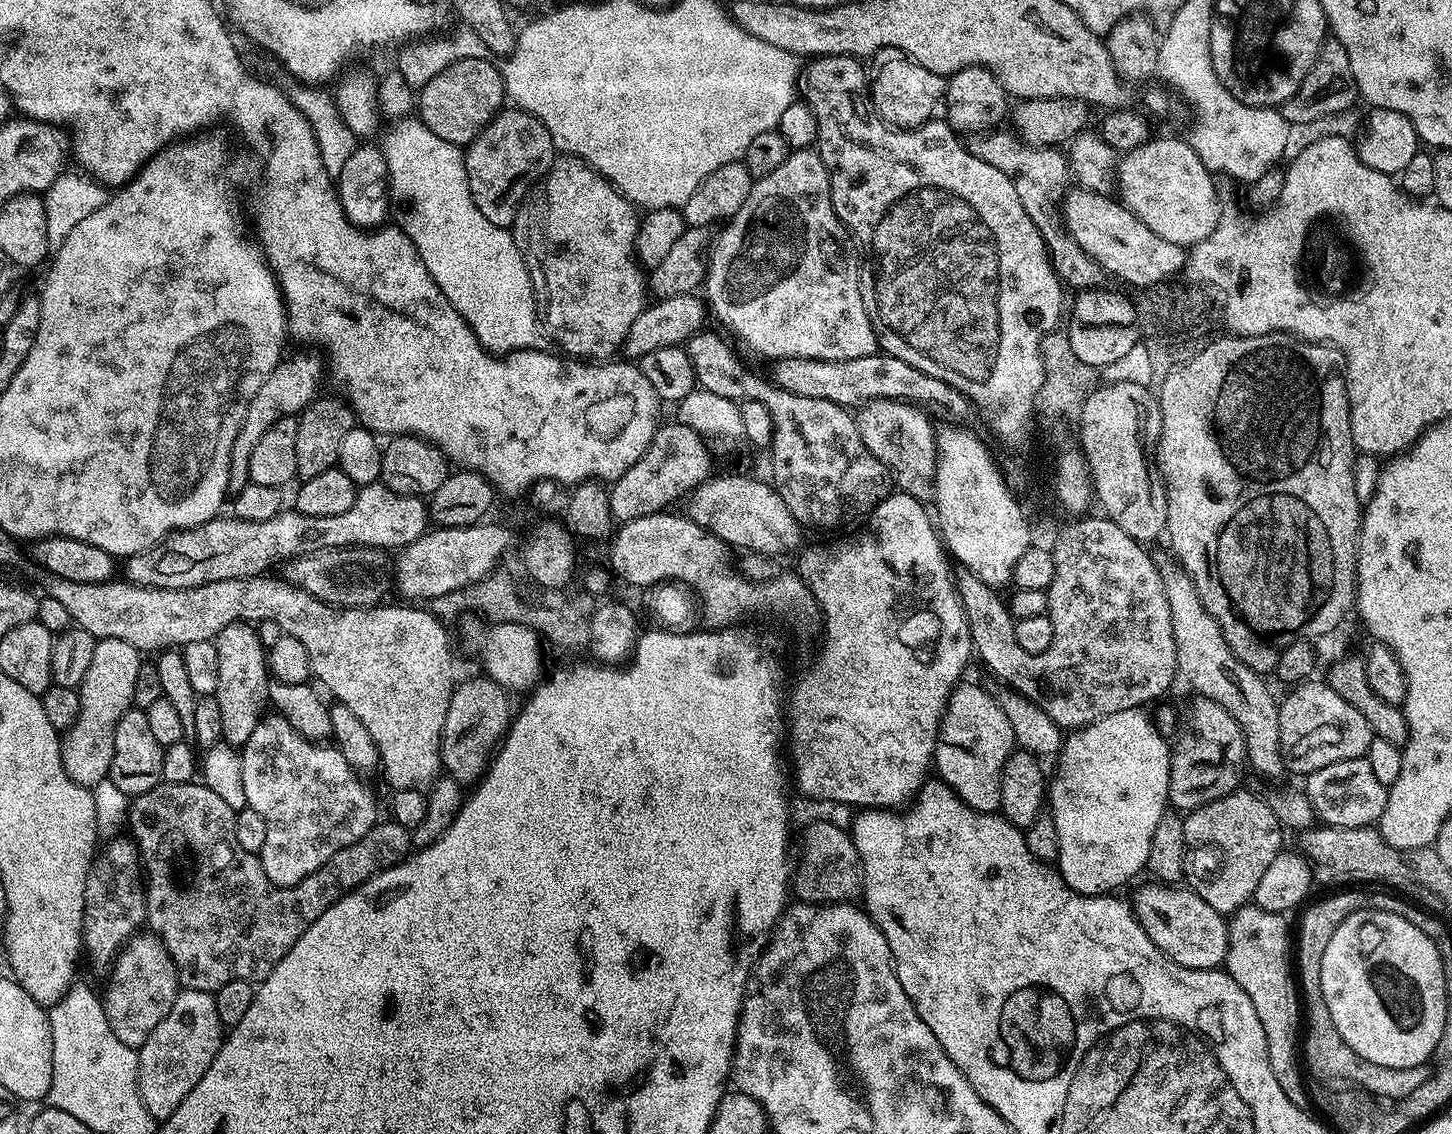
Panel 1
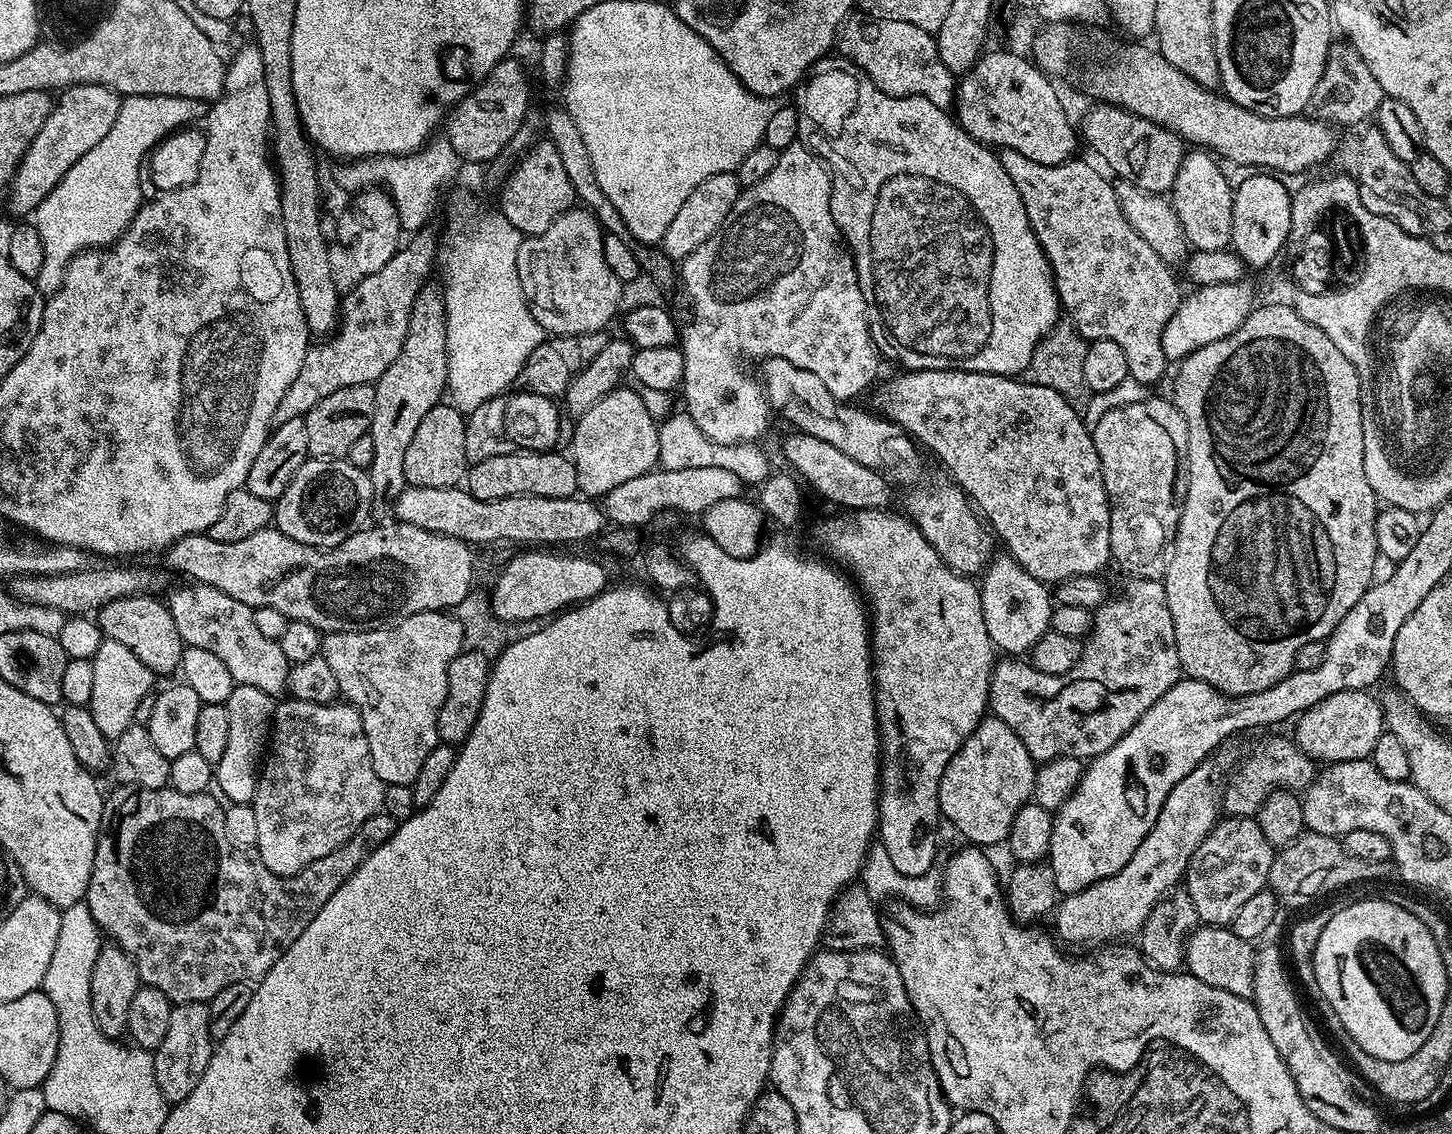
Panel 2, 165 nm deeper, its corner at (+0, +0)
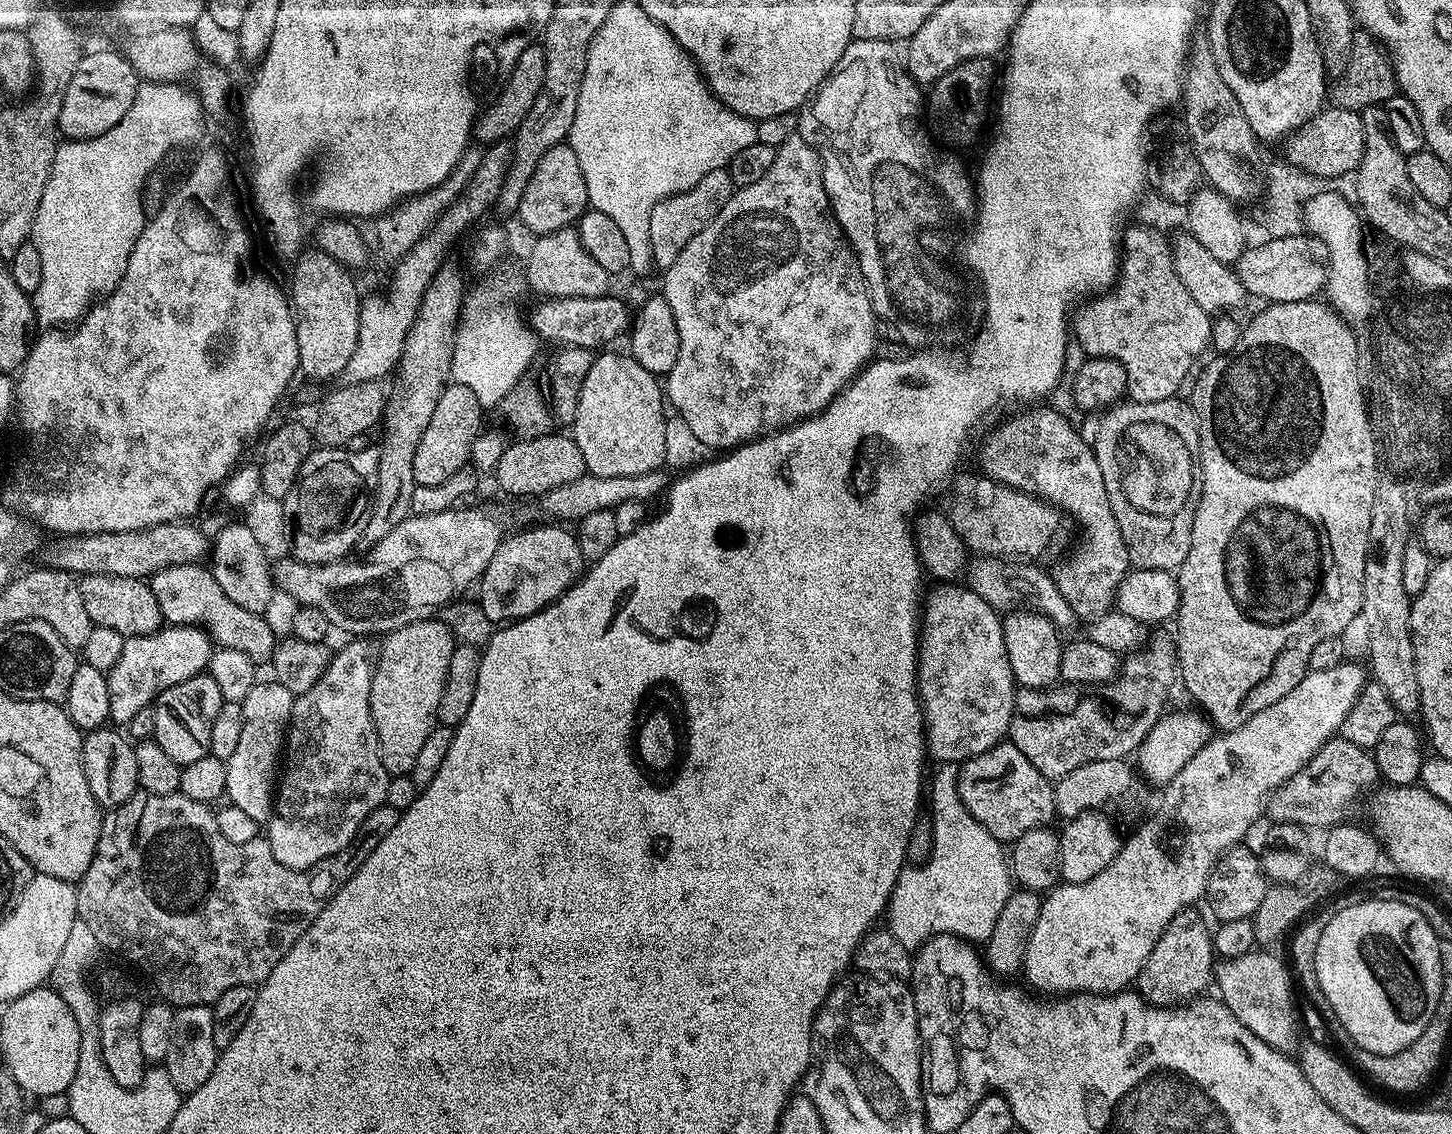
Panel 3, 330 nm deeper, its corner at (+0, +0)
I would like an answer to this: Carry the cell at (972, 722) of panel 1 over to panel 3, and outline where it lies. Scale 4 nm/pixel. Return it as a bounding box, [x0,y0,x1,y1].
[958,742,1057,842]

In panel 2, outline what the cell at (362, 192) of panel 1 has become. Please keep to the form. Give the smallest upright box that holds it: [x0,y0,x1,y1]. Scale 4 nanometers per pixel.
[336,188,402,275]

